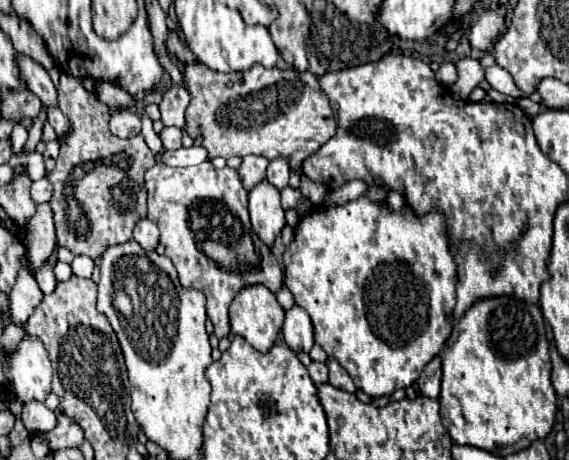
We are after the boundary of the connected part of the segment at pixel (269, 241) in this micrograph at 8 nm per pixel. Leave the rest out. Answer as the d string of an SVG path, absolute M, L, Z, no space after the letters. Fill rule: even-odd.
M262 181L250 191L250 221L256 235L272 249L276 235L286 225L284 209L280 205L280 191Z

